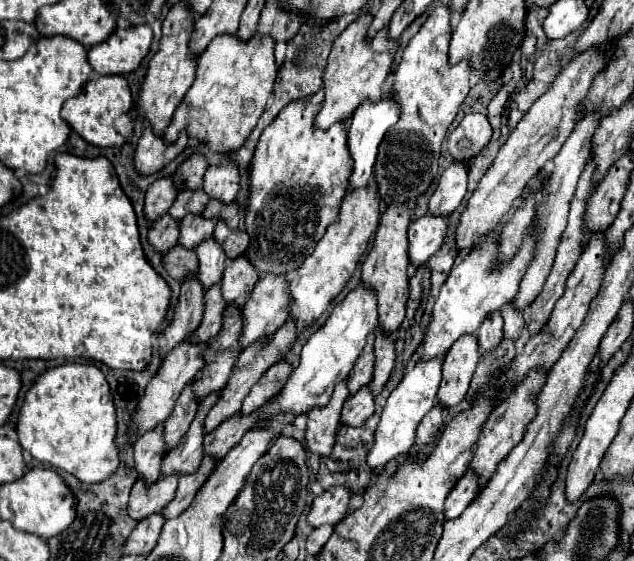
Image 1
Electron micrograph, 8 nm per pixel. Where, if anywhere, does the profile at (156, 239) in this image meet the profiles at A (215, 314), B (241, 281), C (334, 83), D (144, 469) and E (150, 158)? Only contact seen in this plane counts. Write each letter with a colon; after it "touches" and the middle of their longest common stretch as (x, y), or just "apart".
A: apart
B: apart
C: apart
D: apart
E: apart

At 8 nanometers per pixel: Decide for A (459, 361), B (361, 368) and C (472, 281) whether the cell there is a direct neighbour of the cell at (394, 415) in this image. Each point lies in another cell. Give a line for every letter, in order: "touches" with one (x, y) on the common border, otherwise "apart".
A: touches (440, 380)
B: apart
C: touches (432, 359)

